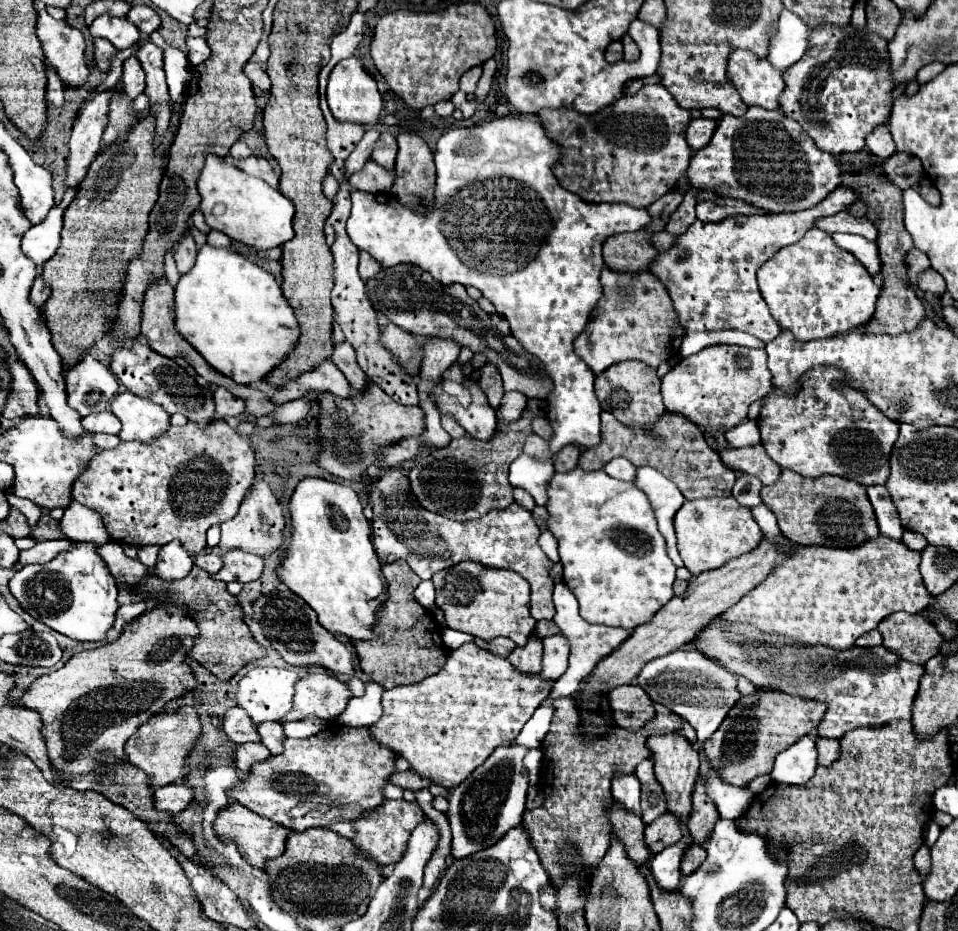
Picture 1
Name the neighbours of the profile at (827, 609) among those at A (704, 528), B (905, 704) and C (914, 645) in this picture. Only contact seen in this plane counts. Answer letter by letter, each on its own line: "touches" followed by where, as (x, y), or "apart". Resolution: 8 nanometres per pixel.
A: touches (756, 522)
B: touches (784, 637)
C: touches (898, 611)

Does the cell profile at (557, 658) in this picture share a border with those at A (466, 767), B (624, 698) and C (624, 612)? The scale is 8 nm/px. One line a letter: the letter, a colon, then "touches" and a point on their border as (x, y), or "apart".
A: touches (545, 678)
B: apart
C: apart

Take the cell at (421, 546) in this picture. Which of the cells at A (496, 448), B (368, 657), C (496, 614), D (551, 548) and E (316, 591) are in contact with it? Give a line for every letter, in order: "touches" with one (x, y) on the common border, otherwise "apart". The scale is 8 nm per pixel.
A: touches (446, 515)
B: touches (406, 562)
C: touches (496, 568)
D: touches (542, 549)
E: touches (372, 542)

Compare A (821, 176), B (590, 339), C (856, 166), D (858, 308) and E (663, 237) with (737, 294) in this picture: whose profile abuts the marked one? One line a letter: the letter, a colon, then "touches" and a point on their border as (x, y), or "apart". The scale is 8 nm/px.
A: touches (808, 207)
B: touches (669, 297)
C: touches (850, 189)
D: touches (759, 268)
E: touches (670, 247)

